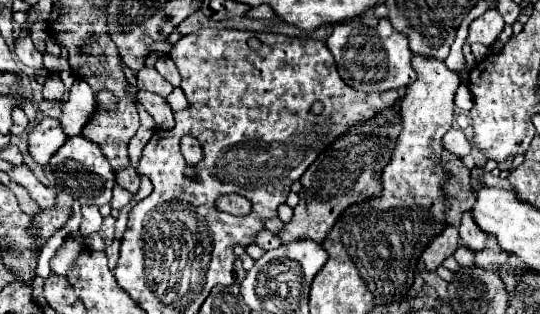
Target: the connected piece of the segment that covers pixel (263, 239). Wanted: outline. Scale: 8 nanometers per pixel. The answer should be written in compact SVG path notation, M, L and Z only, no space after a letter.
M260 231L260 235L254 239L254 243L256 243L256 245L260 245L264 251L268 251L268 249L278 247L278 245L280 245L280 239L270 237L270 231Z

